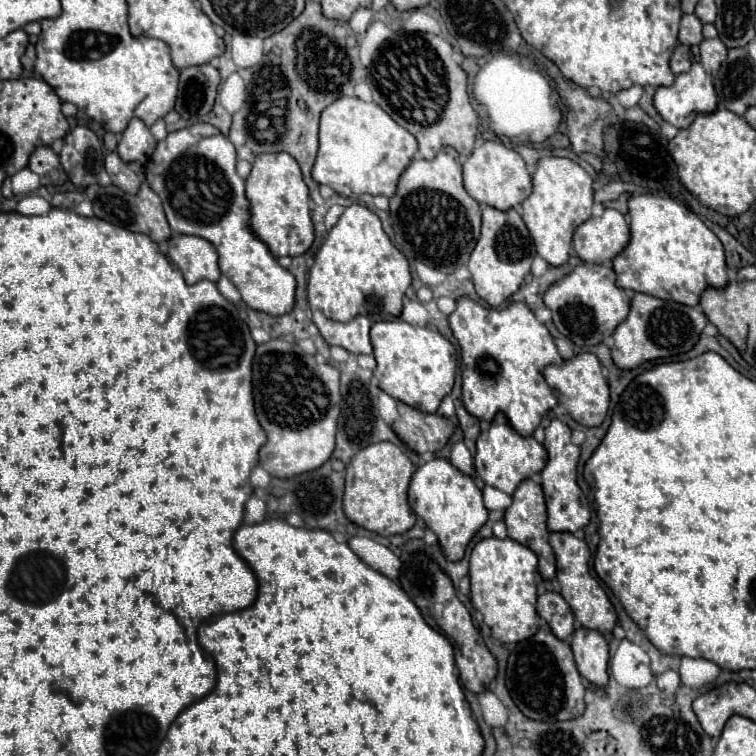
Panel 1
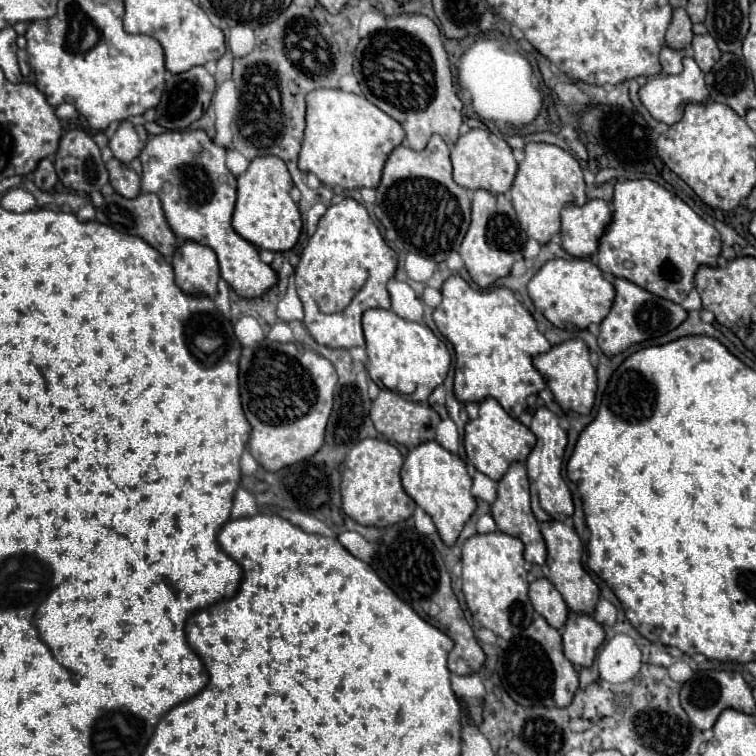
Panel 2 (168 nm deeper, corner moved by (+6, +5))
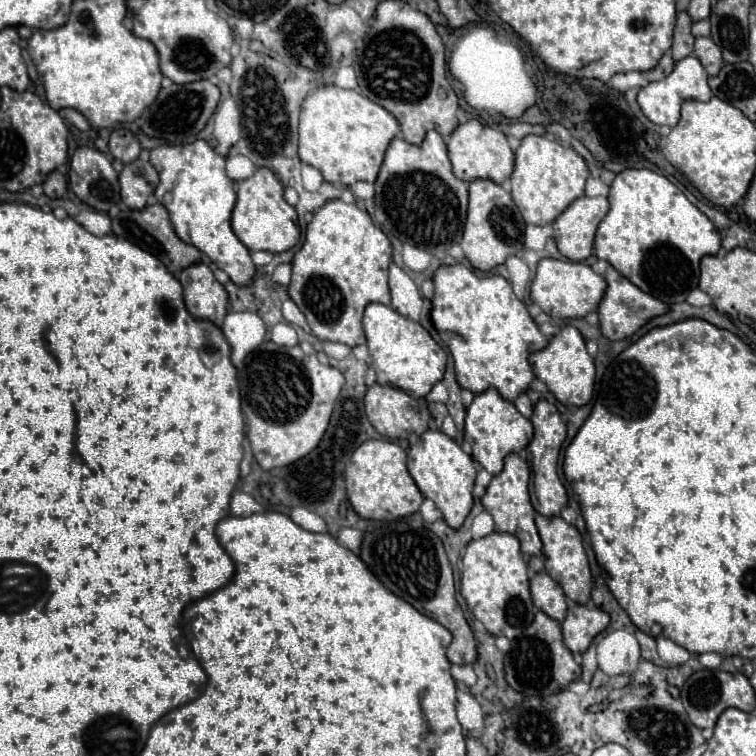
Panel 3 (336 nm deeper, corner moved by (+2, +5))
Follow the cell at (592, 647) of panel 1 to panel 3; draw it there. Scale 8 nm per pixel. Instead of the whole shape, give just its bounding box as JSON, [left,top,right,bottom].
[561,603,609,653]

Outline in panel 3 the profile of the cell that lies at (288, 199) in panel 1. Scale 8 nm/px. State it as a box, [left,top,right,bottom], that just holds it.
[231,167,301,253]

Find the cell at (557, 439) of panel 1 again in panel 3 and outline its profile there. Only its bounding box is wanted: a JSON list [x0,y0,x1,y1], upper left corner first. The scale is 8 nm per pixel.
[527,399,567,517]

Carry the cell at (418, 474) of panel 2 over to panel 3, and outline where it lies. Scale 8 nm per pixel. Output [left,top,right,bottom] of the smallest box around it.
[407,429,477,529]

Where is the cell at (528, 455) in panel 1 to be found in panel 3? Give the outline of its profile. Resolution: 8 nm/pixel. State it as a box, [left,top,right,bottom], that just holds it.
[465,389,533,475]

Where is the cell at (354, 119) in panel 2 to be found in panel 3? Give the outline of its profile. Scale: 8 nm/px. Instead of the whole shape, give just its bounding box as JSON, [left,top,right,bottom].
[299,85,401,187]

